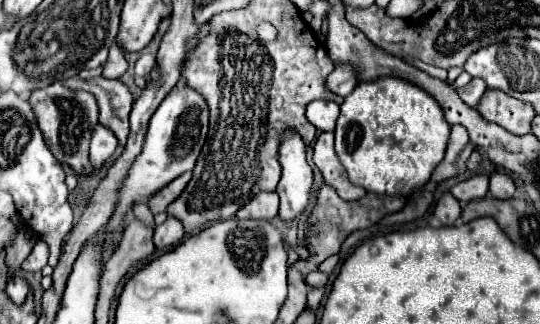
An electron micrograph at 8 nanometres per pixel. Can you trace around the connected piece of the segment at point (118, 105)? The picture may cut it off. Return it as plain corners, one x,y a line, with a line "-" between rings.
72,77
72,79
66,79
64,85
74,91
76,89
88,91
96,97
98,107
100,107
100,123
112,129
112,133
116,133
120,141
120,147
124,147
128,139
128,115
134,103
128,87
118,79
110,81
104,77
96,77
88,81
80,77

